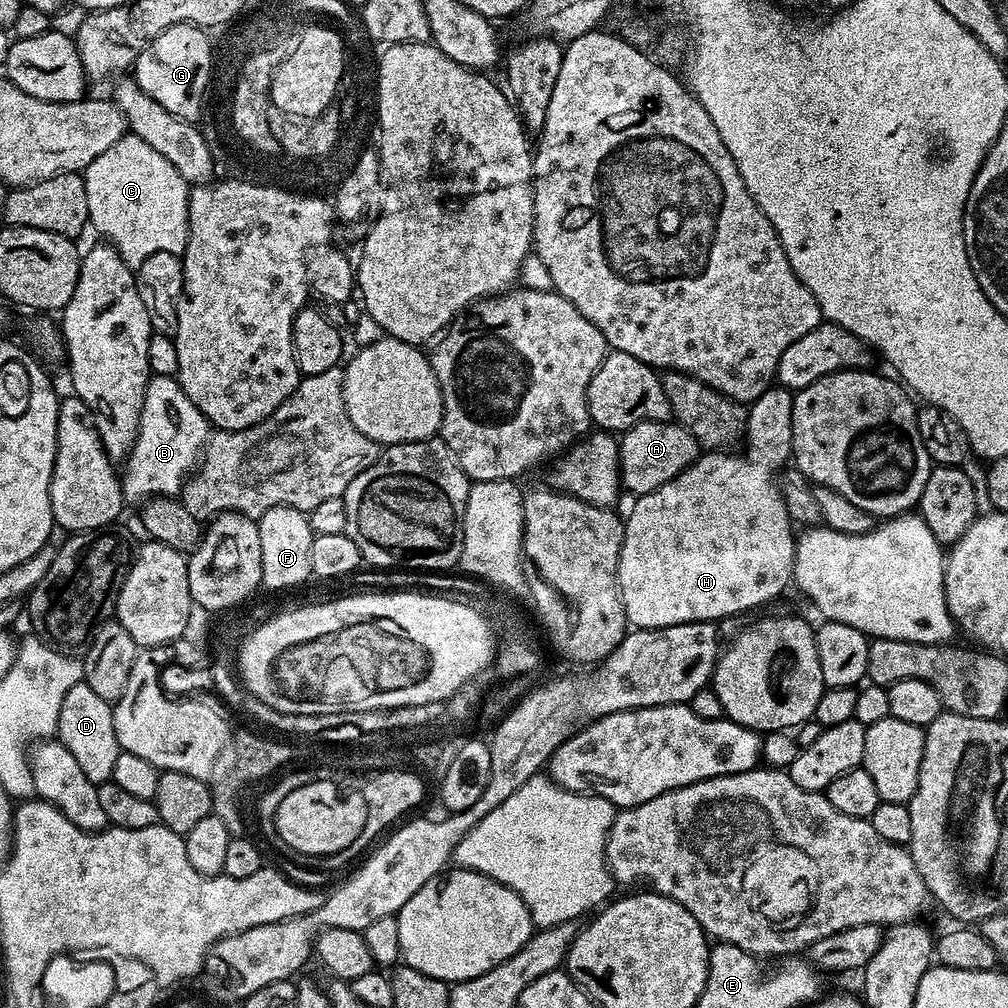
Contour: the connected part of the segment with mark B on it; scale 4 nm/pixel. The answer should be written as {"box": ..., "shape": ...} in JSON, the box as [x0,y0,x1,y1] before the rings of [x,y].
{"box":[122,376,209,505],"shape":[[[152,376],[142,402],[136,441],[126,461],[128,469],[122,472],[125,501],[139,505],[154,496],[176,496],[197,467],[209,435],[208,420],[186,398],[180,381],[175,376]]]}

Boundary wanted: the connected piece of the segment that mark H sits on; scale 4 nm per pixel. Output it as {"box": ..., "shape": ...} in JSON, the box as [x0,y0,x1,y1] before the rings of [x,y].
{"box":[616,386,797,629],"shape":[[[773,386],[764,391],[758,399],[752,401],[748,408],[748,427],[742,437],[743,443],[748,443],[744,448],[744,453],[724,452],[725,450],[705,451],[696,457],[696,461],[685,472],[678,474],[670,482],[658,486],[658,490],[645,496],[635,497],[636,505],[629,510],[624,520],[624,541],[620,547],[620,561],[616,575],[620,583],[620,597],[624,603],[626,618],[633,629],[662,628],[678,623],[700,621],[720,622],[724,620],[723,616],[736,616],[739,612],[748,612],[751,608],[758,607],[759,604],[770,603],[787,584],[793,583],[792,567],[796,553],[797,533],[794,531],[790,514],[786,510],[784,494],[780,491],[778,483],[778,473],[789,463],[792,456],[792,397],[793,393],[789,389]]]}

